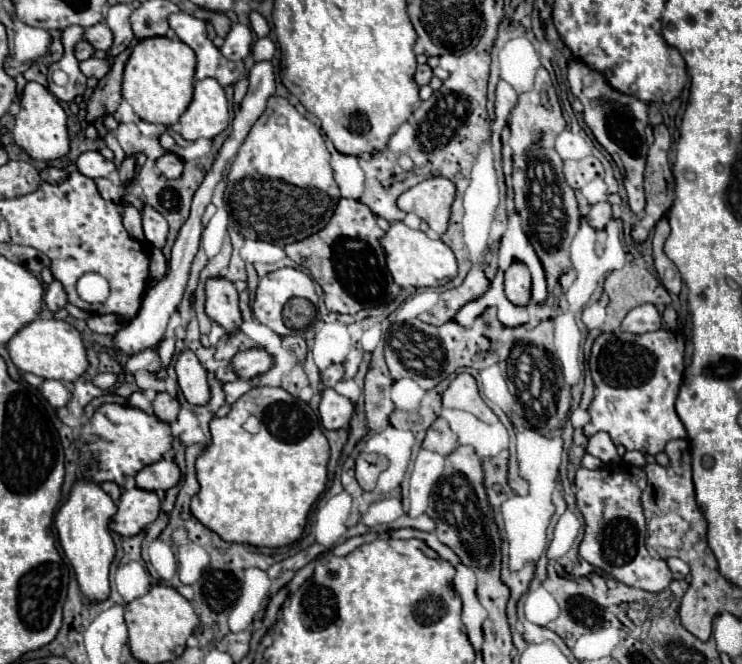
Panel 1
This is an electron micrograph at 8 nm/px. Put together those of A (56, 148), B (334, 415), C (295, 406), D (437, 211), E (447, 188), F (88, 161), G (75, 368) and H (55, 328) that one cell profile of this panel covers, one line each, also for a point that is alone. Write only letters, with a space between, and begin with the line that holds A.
A
B
C
D E
F
G H

